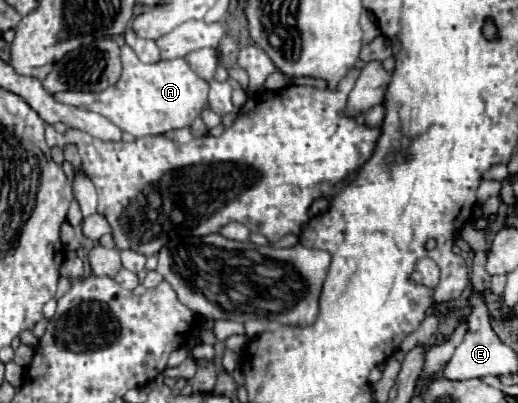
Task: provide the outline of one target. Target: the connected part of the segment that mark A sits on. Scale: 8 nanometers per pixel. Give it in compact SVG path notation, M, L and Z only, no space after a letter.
M125 44L121 46L123 74L117 84L103 92L57 92L55 100L75 108L97 112L117 124L123 132L137 138L149 134L165 134L177 128L191 126L191 122L201 114L203 102L209 94L209 84L203 82L189 66L185 58L161 60L155 64L143 64L135 52Z

